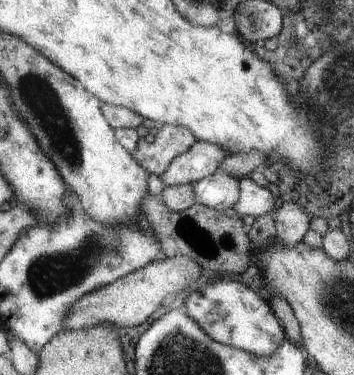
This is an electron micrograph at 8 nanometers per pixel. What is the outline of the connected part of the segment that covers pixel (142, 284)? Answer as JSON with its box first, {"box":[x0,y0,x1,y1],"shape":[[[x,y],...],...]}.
{"box":[65,256,203,330],"shape":[[[186,256],[167,257],[160,261],[150,262],[141,269],[119,277],[102,286],[101,289],[92,290],[85,297],[74,304],[69,316],[65,320],[67,330],[91,328],[95,325],[107,324],[117,326],[137,326],[161,304],[166,304],[166,299],[171,299],[177,292],[183,290],[203,274],[202,268]]]}

